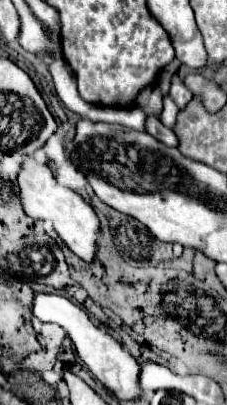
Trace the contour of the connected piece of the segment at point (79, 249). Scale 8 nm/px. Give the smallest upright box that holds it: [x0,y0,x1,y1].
[19,160,101,264]

